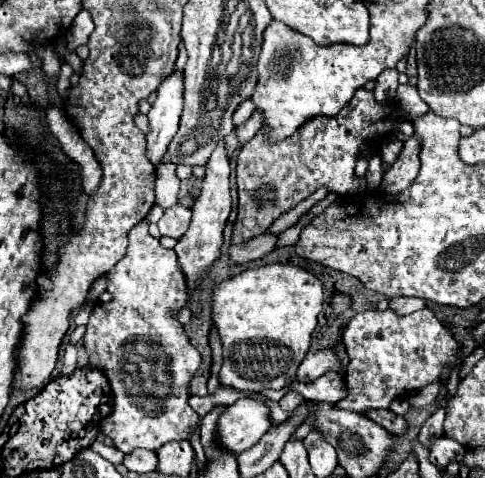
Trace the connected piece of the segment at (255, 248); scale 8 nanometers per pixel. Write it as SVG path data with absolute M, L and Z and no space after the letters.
M265 232L261 236L245 240L241 244L231 244L231 248L229 248L231 264L245 264L245 262L251 262L251 260L265 256L267 252L271 252L277 246L277 240L279 240L277 234Z

